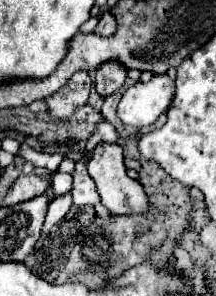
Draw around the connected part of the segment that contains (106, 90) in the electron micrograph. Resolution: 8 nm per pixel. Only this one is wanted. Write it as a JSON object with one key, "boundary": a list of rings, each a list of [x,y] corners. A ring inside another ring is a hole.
{"boundary":[[[105,62],[99,70],[97,70],[97,78],[95,78],[95,90],[101,98],[113,94],[115,90],[119,90],[123,86],[123,82],[127,80],[127,70],[117,64],[117,62]]]}

